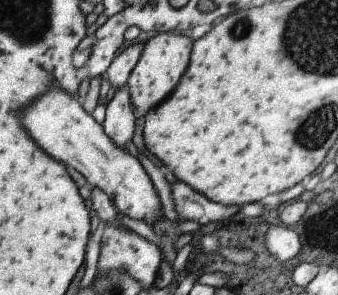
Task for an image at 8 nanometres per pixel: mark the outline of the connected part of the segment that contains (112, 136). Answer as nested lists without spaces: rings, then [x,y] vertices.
[[[126,86],[117,88],[113,97],[105,105],[104,120],[100,125],[109,140],[117,148],[127,148],[127,142],[134,130],[135,110],[129,98]]]

